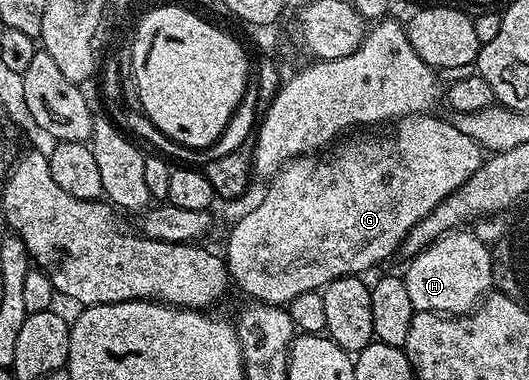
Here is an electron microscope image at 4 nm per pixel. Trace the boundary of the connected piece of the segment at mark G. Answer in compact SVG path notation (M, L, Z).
M420 114L418 116L403 116L394 121L395 132L387 132L384 136L359 136L356 140L344 139L334 150L326 154L312 154L299 156L296 160L283 165L274 176L270 177L267 188L267 197L256 208L251 208L231 228L227 236L227 275L233 278L233 284L240 288L245 295L251 296L252 301L261 304L277 304L280 306L290 305L291 300L301 290L301 286L308 280L311 286L326 286L342 276L358 276L367 274L370 268L383 264L394 252L398 253L403 247L403 240L429 214L439 203L459 189L465 181L478 170L485 159L484 149L469 134L461 134L461 130L450 119L442 120L436 114Z

